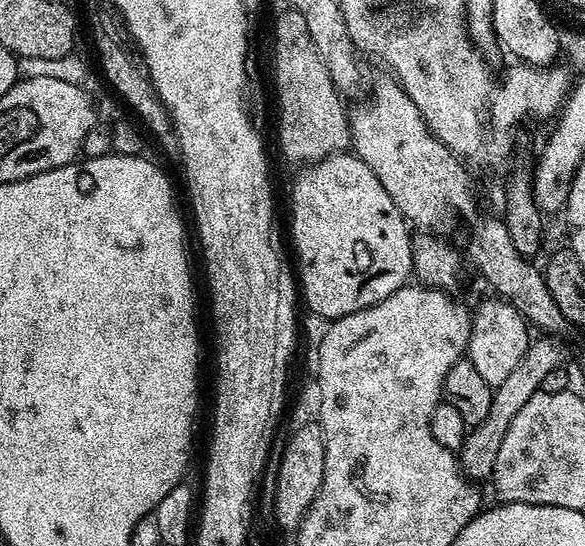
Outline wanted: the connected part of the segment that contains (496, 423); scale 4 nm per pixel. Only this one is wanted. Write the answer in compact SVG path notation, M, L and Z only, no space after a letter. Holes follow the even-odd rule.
M537 338L529 345L529 349L519 358L515 370L503 382L499 382L493 389L491 410L483 422L472 425L465 433L465 441L459 453L459 463L462 472L474 482L488 481L493 474L495 457L499 454L499 446L503 442L503 434L507 434L507 426L511 426L511 418L519 414L523 402L541 391L543 378L551 374L551 370L562 367L561 359L565 356L565 348L557 338ZM541 339L541 340L537 340Z

